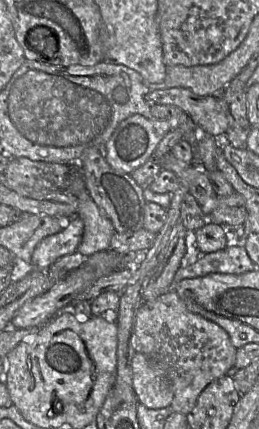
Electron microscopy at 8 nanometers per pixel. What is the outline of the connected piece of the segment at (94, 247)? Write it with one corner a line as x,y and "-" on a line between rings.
81,170
74,176
68,189
62,190
72,193
78,199
76,215
84,223
82,240
77,251
87,257
109,250
112,236
116,233
112,222
101,212
91,198

